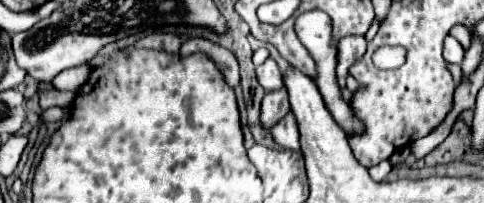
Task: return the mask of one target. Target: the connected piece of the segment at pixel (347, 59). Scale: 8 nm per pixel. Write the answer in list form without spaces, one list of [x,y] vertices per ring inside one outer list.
[[[344,36],[338,42],[338,84],[341,89],[346,87],[348,68],[354,64],[354,60],[360,60],[360,56],[366,52],[366,38],[364,36]]]

